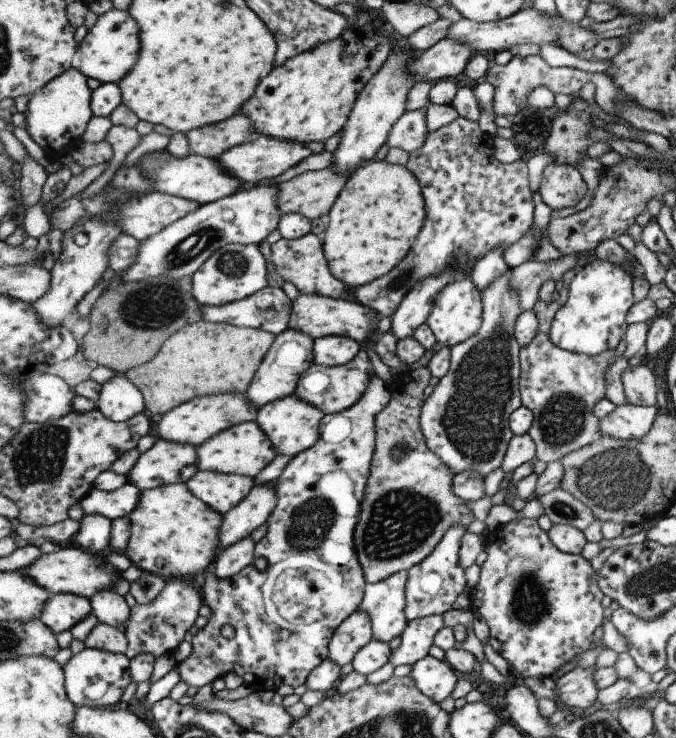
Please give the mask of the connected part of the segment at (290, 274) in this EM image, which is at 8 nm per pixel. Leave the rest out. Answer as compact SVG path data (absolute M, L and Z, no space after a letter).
M306 234L300 239L283 239L271 245L271 260L275 270L287 282L291 282L303 295L321 295L334 299L343 298L345 283L341 282L328 267L321 235Z

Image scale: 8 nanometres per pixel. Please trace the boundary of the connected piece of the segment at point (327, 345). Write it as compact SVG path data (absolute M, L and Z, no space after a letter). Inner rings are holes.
M326 336L316 340L315 362L318 365L336 367L351 362L361 351L360 342L353 337Z

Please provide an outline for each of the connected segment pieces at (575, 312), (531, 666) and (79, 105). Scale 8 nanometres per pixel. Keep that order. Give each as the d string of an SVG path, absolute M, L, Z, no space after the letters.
M593 260L585 264L582 270L574 274L569 285L567 302L556 312L550 328L550 337L553 344L559 348L574 353L599 355L607 349L615 349L619 340L626 331L625 315L633 300L631 300L631 277L621 269L613 268L607 261Z
M520 518L502 525L490 535L487 558L481 566L479 582L471 593L470 608L475 616L483 618L489 628L487 644L510 664L513 679L527 676L550 678L563 668L573 656L591 649L591 634L603 620L601 589L598 576L580 555L563 552L543 530L537 519Z
M76 64L29 98L24 114L26 129L51 160L56 160L60 155L59 152L62 152L59 148L61 143L69 144L71 150L78 146L84 138L85 131L88 130L90 120L94 117L93 91L87 84L89 82L87 78L88 76L81 72Z

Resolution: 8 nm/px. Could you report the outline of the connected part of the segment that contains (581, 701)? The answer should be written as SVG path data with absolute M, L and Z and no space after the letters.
M576 665L572 671L555 681L555 692L562 704L573 708L587 708L596 701L598 686L594 681L597 666L582 668Z

